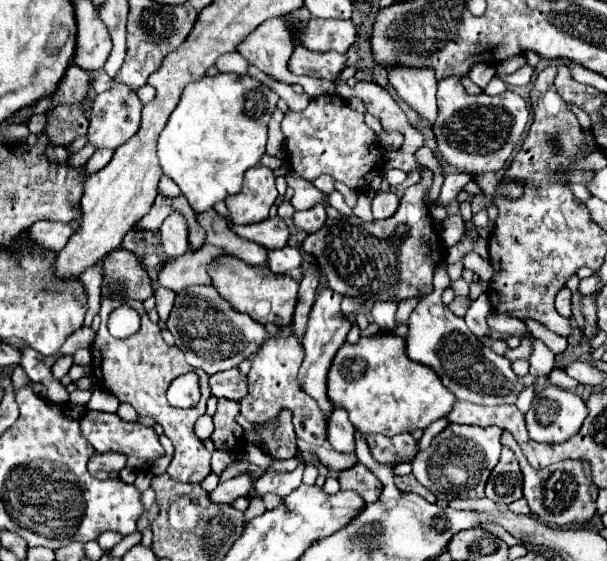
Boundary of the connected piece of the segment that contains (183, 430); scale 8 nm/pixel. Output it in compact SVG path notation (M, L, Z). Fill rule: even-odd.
M103 300L101 302L101 326L97 330L95 342L91 346L91 354L93 354L93 376L97 378L99 386L103 390L107 390L109 394L113 394L119 402L127 402L135 408L135 412L139 416L151 416L153 420L157 420L163 430L165 436L173 442L175 446L175 454L169 466L169 476L173 476L177 482L191 482L191 484L199 484L209 472L211 472L211 452L203 446L203 442L195 436L193 424L199 416L205 414L205 404L211 396L211 388L209 388L209 376L205 372L197 372L199 374L199 382L201 382L201 400L197 406L189 408L189 410L179 410L173 408L167 400L165 400L165 392L171 384L171 380L175 380L181 374L187 372L195 372L187 362L185 356L181 354L179 346L167 346L161 338L161 330L157 324L153 324L143 308L143 302L139 300ZM121 304L131 304L139 316L141 316L141 330L137 334L133 334L131 338L125 340L115 340L113 336L109 336L107 332L107 318L109 314L121 306Z

